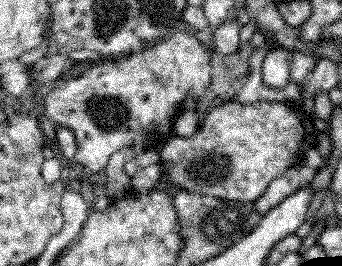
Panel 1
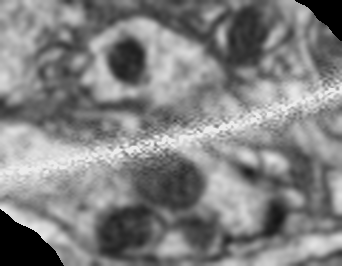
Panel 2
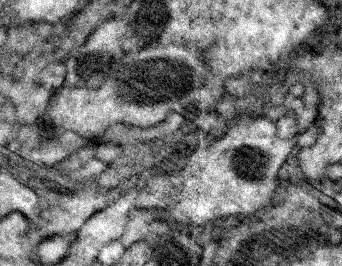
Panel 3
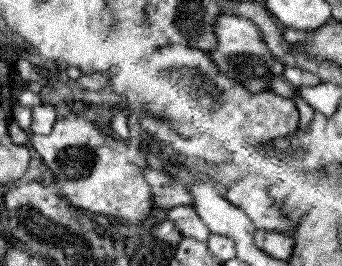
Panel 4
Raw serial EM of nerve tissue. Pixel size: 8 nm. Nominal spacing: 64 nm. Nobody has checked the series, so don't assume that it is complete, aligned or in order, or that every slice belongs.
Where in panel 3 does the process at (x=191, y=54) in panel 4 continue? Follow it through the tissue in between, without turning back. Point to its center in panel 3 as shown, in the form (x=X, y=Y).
(x=151, y=79)

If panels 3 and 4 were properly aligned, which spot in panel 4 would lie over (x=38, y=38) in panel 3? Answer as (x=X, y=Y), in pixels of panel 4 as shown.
(x=314, y=43)

